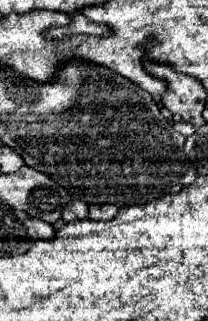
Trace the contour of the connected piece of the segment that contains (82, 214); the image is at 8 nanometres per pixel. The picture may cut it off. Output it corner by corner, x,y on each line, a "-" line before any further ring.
72,201
64,207
62,211
62,221
76,221
76,219
86,219
88,217
88,205
84,201

